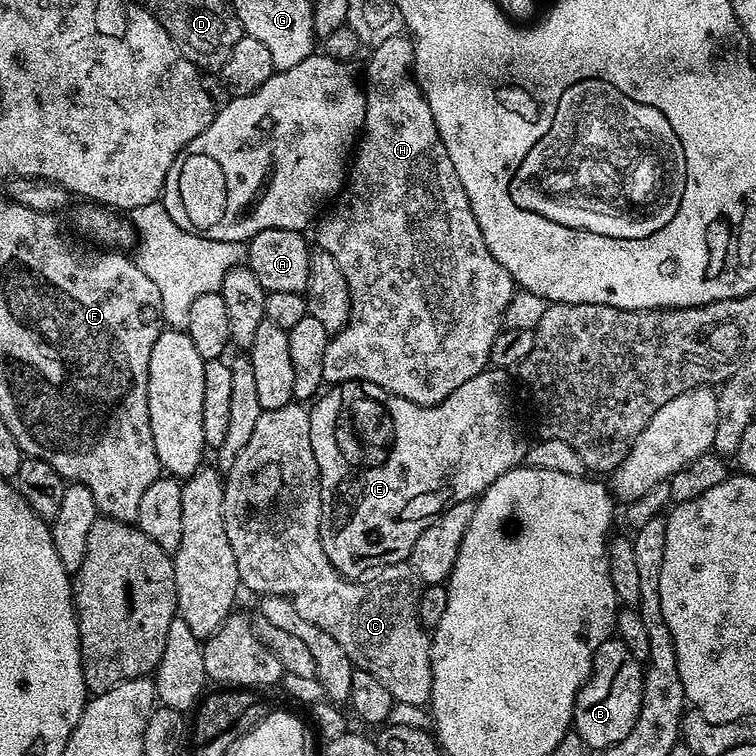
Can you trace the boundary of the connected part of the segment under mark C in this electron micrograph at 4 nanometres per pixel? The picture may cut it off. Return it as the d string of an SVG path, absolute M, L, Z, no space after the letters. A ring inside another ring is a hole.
M300 402L287 404L278 410L261 411L258 426L254 426L254 434L250 434L250 442L246 442L246 450L242 450L242 454L238 454L234 466L226 474L224 480L226 538L230 538L230 550L234 550L234 562L238 562L240 583L245 589L248 587L252 592L260 592L261 597L285 596L287 600L294 602L294 610L298 610L298 614L302 614L302 618L306 618L306 622L314 622L314 626L318 626L318 630L326 630L326 634L330 634L330 638L334 638L334 642L338 642L342 646L342 650L346 650L353 666L362 671L368 671L385 681L395 703L427 705L432 698L432 641L429 629L420 623L421 589L416 588L417 581L414 579L413 573L408 570L405 572L400 572L404 570L388 570L385 571L388 573L381 580L365 579L361 582L359 579L343 576L332 565L330 558L326 558L326 550L320 541L320 471L318 462L314 458L314 446L310 446L308 414L309 409Z

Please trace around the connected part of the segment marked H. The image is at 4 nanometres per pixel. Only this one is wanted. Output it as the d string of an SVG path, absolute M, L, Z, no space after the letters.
M401 34L387 39L382 45L371 49L372 57L368 60L362 87L366 98L366 118L364 131L354 148L346 179L331 205L332 213L321 219L319 247L326 249L338 262L342 274L348 283L352 295L352 317L341 332L335 333L326 346L326 362L322 366L324 384L331 386L347 380L365 380L374 382L374 386L382 386L395 396L401 396L415 404L441 404L462 382L470 382L478 373L489 367L491 346L502 329L504 311L510 306L514 295L512 275L490 254L486 242L482 238L482 230L478 226L478 218L474 218L474 210L466 198L466 190L462 190L462 182L458 182L458 173L454 170L454 162L450 162L450 154L446 154L446 146L438 134L438 126L434 122L434 114L430 114L430 106L422 94L414 75L414 46L407 35Z

